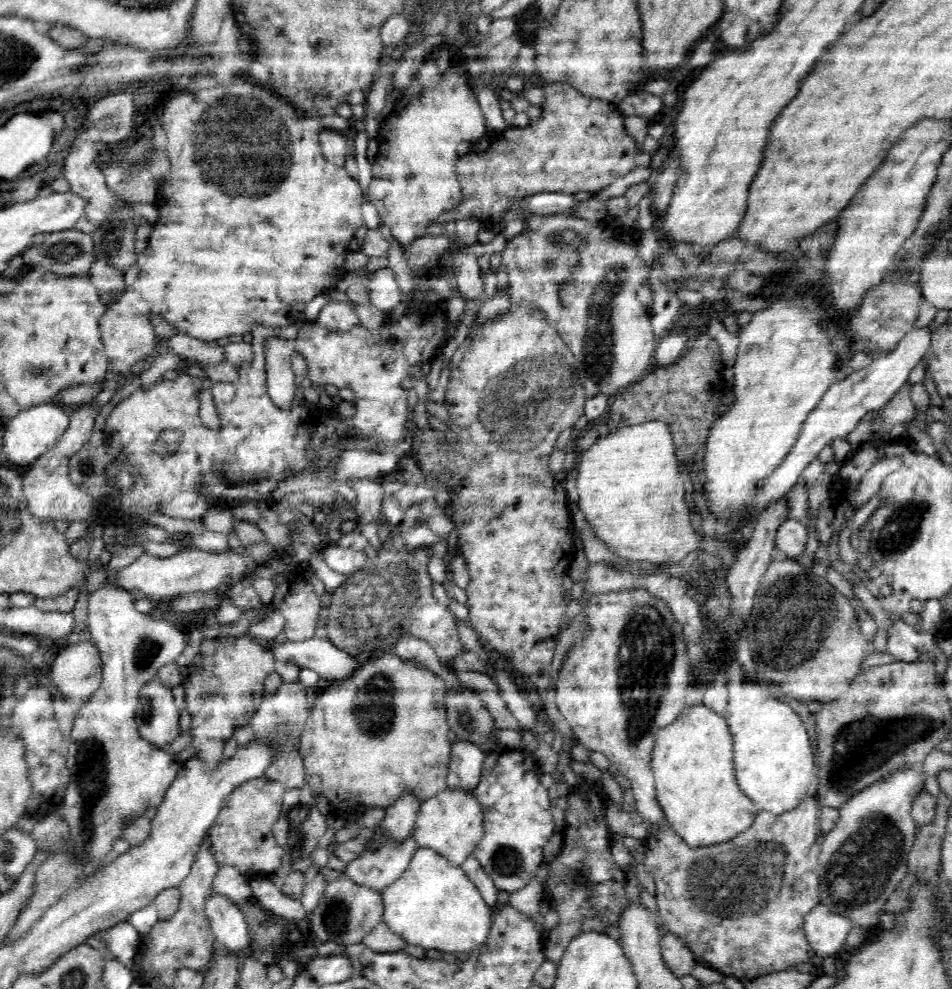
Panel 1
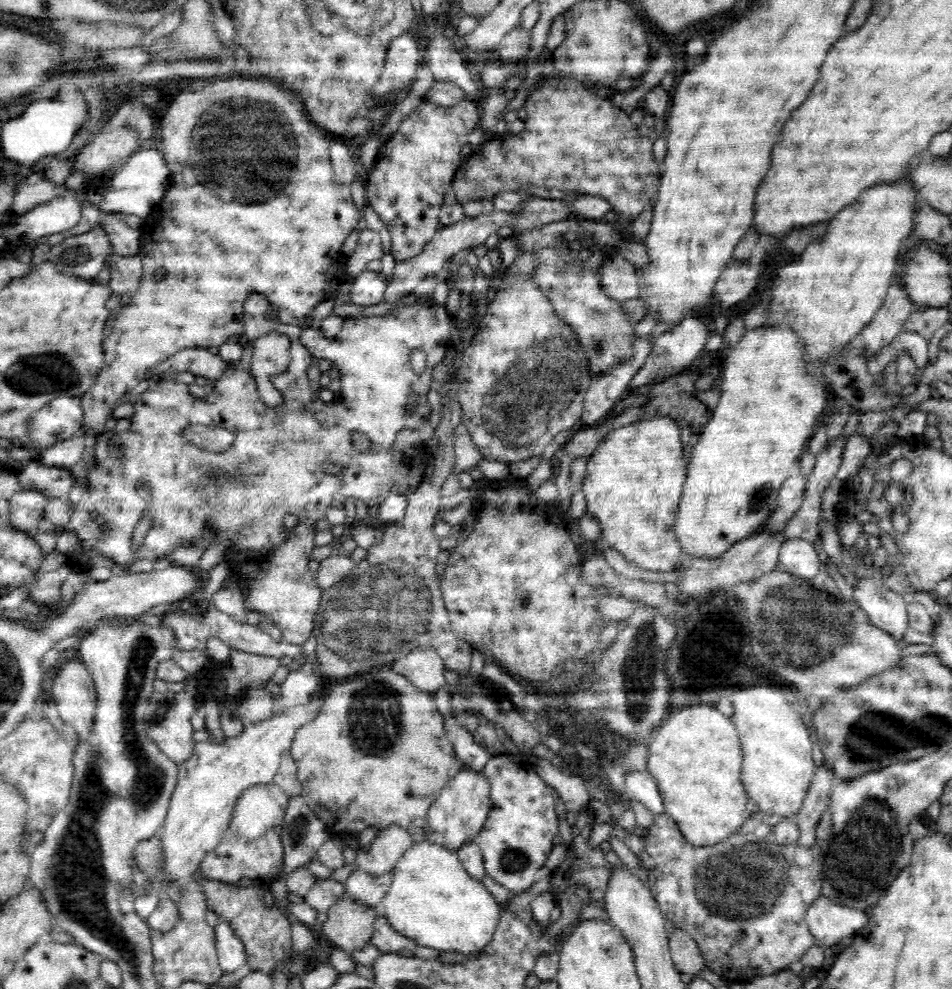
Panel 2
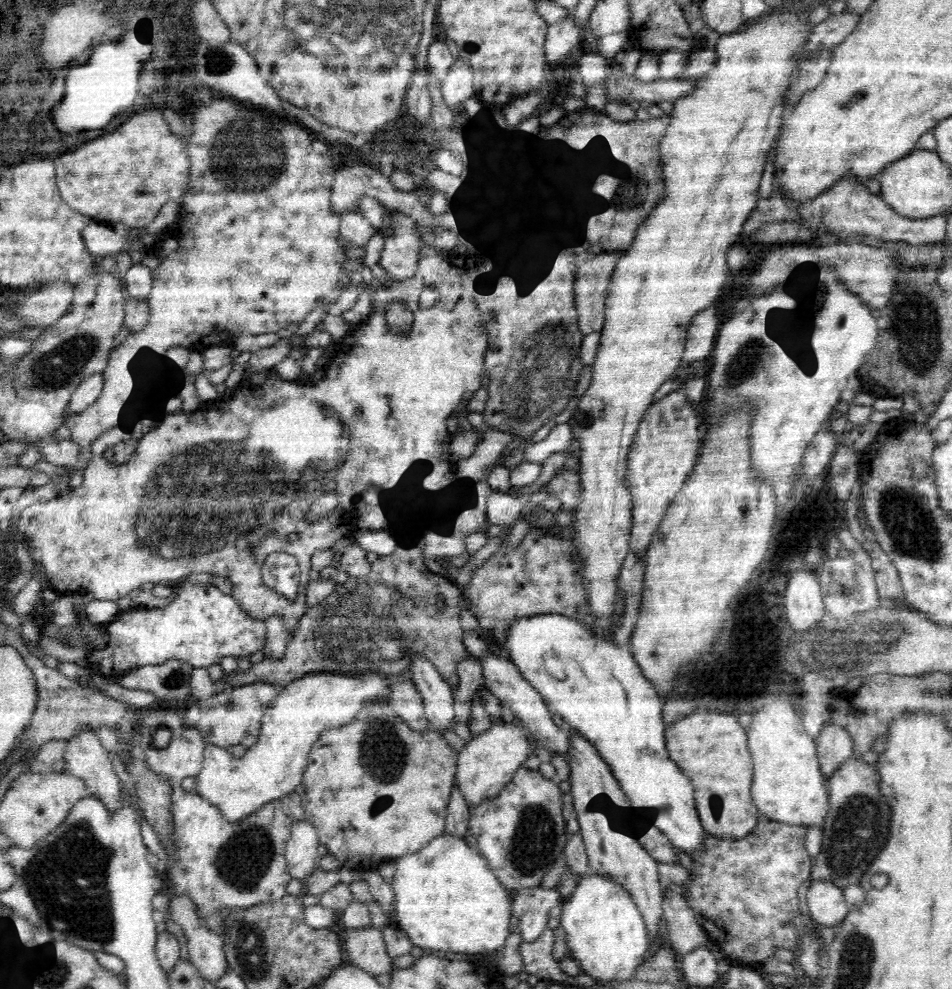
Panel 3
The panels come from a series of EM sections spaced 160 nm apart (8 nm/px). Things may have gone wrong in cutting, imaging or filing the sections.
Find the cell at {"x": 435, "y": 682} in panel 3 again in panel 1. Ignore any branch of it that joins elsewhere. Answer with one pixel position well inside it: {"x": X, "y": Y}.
{"x": 467, "y": 761}

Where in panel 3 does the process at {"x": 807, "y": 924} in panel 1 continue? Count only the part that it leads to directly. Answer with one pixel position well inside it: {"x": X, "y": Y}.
{"x": 826, "y": 902}

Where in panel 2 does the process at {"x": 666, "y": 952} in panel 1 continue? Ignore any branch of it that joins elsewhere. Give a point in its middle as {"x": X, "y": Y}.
{"x": 686, "y": 954}

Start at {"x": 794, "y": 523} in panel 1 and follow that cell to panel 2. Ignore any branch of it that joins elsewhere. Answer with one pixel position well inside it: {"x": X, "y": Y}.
{"x": 799, "y": 558}

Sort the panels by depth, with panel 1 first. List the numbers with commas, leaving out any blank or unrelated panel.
1, 2, 3

